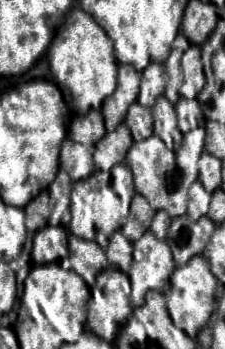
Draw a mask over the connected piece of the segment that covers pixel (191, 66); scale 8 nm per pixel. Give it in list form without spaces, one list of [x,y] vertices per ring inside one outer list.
[[[191,46],[183,54],[181,68],[183,68],[183,74],[185,74],[185,82],[179,88],[179,94],[183,98],[197,98],[197,94],[201,92],[201,88],[205,84],[203,64],[201,64],[201,48],[199,46]]]

